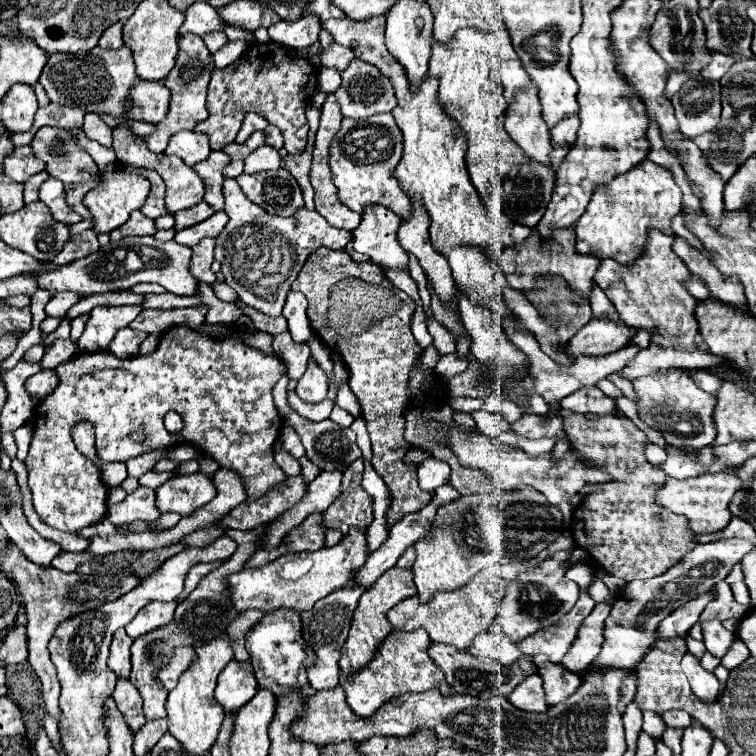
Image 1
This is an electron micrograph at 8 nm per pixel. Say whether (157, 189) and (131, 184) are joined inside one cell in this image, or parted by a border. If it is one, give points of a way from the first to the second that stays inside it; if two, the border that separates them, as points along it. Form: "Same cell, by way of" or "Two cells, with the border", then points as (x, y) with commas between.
Two cells, with the border (118, 168), (129, 173), (136, 173), (143, 176), (143, 179), (150, 181), (151, 188), (149, 189), (148, 197), (140, 209)

